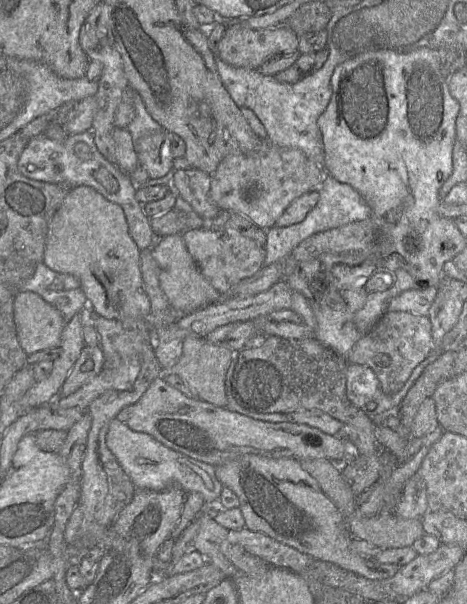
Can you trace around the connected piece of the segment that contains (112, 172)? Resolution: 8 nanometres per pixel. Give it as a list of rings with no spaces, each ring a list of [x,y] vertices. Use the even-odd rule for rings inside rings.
[[[91,131],[77,135],[68,135],[64,141],[53,141],[44,134],[36,136],[30,139],[24,147],[19,156],[17,168],[28,179],[54,184],[62,183],[70,187],[92,187],[108,201],[120,205],[127,220],[129,234],[140,251],[151,248],[156,241],[156,236],[150,227],[150,218],[143,212],[143,205],[135,198],[135,192],[138,187],[165,185],[171,188],[174,172],[176,171],[172,169],[161,178],[148,179],[146,182],[136,186],[127,173],[106,160],[98,151]],[[80,142],[85,143],[89,147],[91,154],[89,160],[81,160],[76,156],[74,151],[75,145]],[[27,166],[30,172],[26,169]]]

